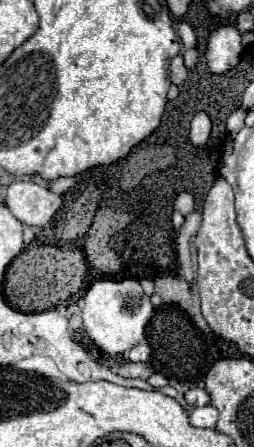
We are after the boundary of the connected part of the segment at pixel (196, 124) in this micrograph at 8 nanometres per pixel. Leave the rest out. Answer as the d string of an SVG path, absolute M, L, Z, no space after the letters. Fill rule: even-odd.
M197 113L191 121L191 131L189 131L189 139L193 145L207 149L209 145L209 135L211 135L211 119L207 113Z

